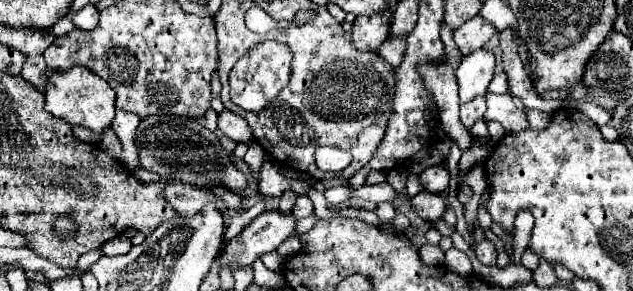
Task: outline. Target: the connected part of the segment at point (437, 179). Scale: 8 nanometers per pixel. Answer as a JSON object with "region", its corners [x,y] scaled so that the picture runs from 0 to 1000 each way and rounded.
{"region":[[[703,560],[681,567],[665,595],[665,629],[668,629],[671,656],[681,656],[681,663],[703,656],[709,643],[709,622],[712,622],[712,601],[709,601],[709,581]]]}

